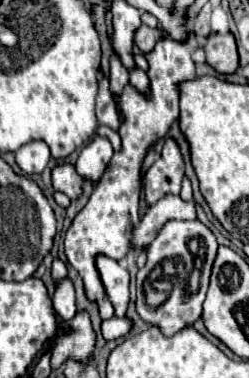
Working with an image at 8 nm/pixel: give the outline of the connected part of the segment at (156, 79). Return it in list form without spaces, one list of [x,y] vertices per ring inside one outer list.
[[[189,35],[187,43],[177,43],[173,39],[163,39],[147,53],[151,97],[139,95],[131,85],[123,89],[121,97],[115,97],[117,107],[125,115],[125,123],[119,127],[123,149],[113,155],[103,177],[95,185],[89,203],[77,213],[65,235],[65,255],[67,261],[79,271],[85,283],[85,295],[89,301],[99,301],[105,297],[105,287],[101,283],[95,259],[107,255],[109,259],[123,259],[131,249],[131,235],[135,223],[139,223],[139,195],[141,195],[141,163],[145,151],[167,135],[171,123],[179,117],[179,83],[195,79],[195,63],[191,53],[195,51],[195,35]]]

